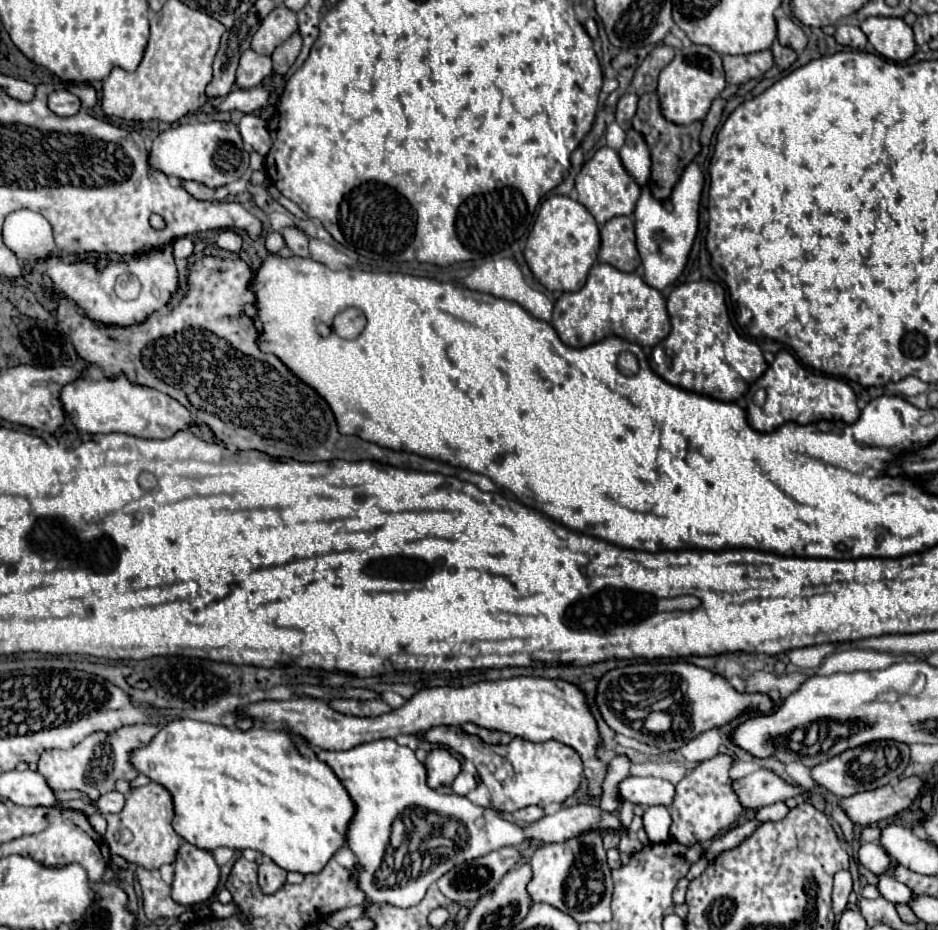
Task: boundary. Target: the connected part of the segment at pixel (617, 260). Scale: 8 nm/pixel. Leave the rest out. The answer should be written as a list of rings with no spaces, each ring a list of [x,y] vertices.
[[[629,216],[611,218],[601,230],[601,250],[599,262],[611,264],[623,272],[635,272],[641,264],[637,246],[635,246],[635,230],[633,220]]]

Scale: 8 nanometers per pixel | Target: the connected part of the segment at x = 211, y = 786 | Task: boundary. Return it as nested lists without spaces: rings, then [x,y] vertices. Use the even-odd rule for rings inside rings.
[[[173,720],[147,746],[131,752],[131,764],[139,774],[169,790],[175,810],[173,828],[181,838],[203,850],[215,850],[219,846],[233,850],[253,848],[267,854],[287,872],[319,872],[345,844],[345,832],[355,814],[353,800],[335,772],[317,758],[303,736],[287,730],[231,730],[201,720]]]

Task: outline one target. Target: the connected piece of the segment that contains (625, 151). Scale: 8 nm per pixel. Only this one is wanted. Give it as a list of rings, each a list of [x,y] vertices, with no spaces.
[[[629,130],[623,148],[619,150],[621,162],[625,170],[635,178],[635,182],[643,188],[649,182],[649,172],[651,172],[651,158],[649,158],[649,148],[643,140],[643,136],[637,130]]]

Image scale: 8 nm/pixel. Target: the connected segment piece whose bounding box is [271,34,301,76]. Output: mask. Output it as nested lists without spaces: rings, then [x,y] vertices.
[[[293,34],[289,40],[285,40],[281,46],[275,48],[275,52],[271,54],[271,60],[275,58],[275,64],[273,64],[273,74],[285,74],[287,68],[295,62],[295,58],[299,56],[301,52],[301,36],[299,34]]]

